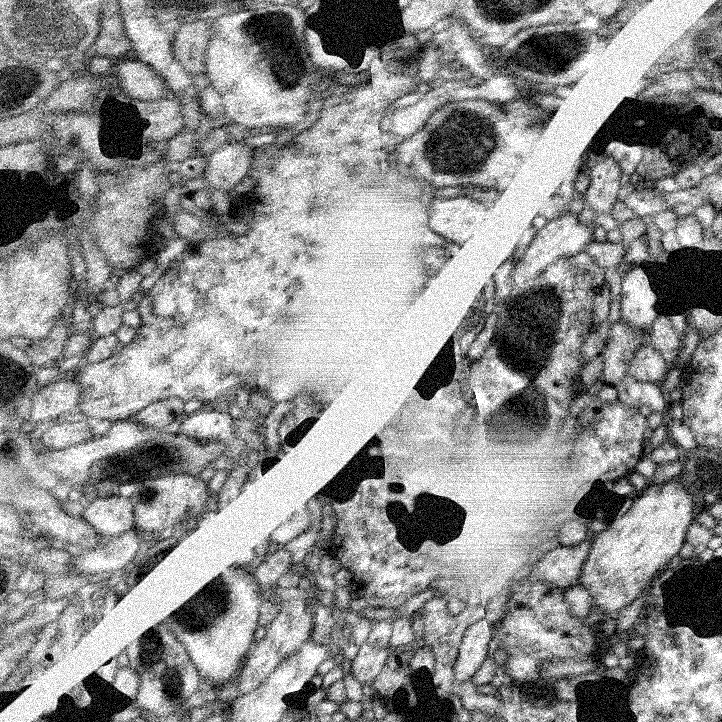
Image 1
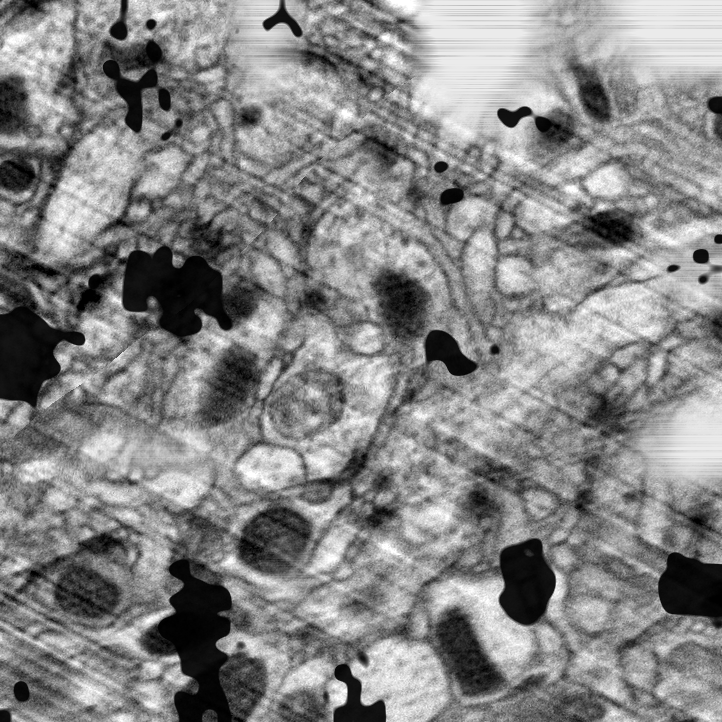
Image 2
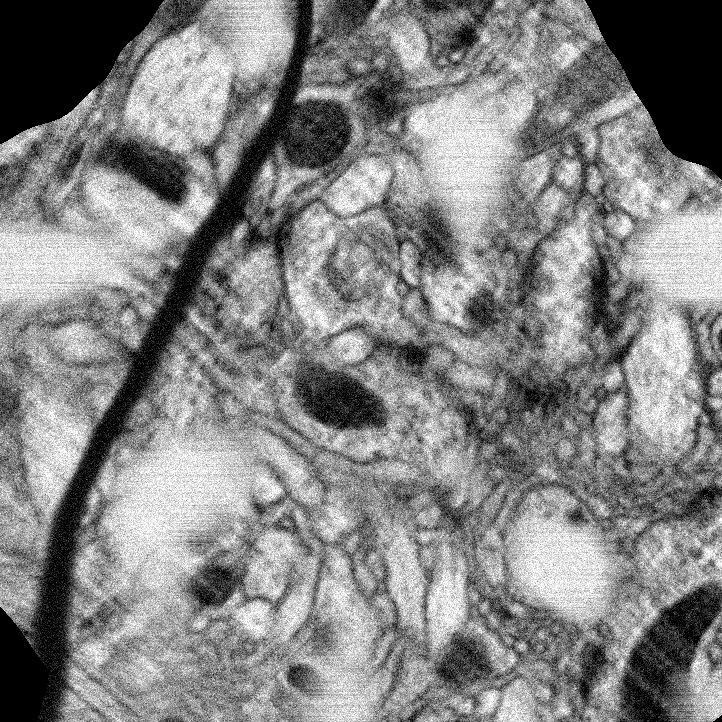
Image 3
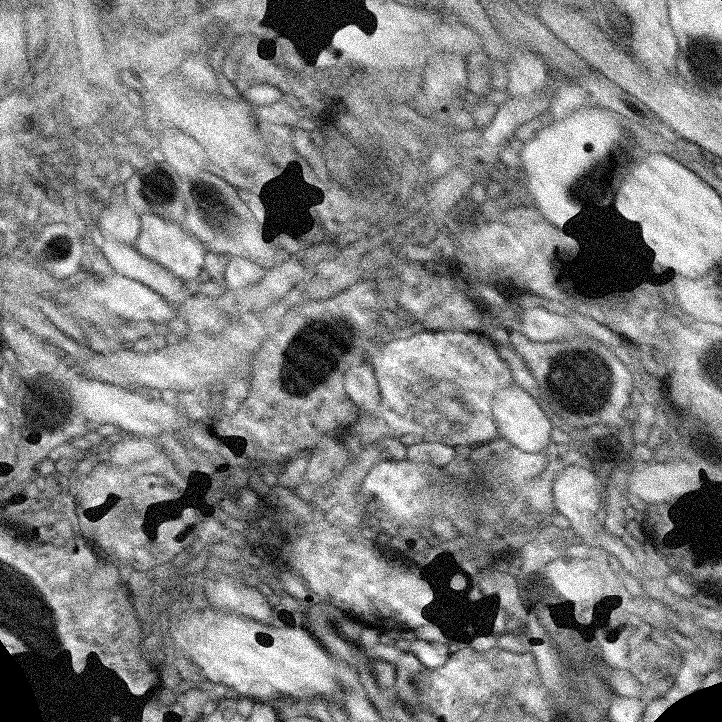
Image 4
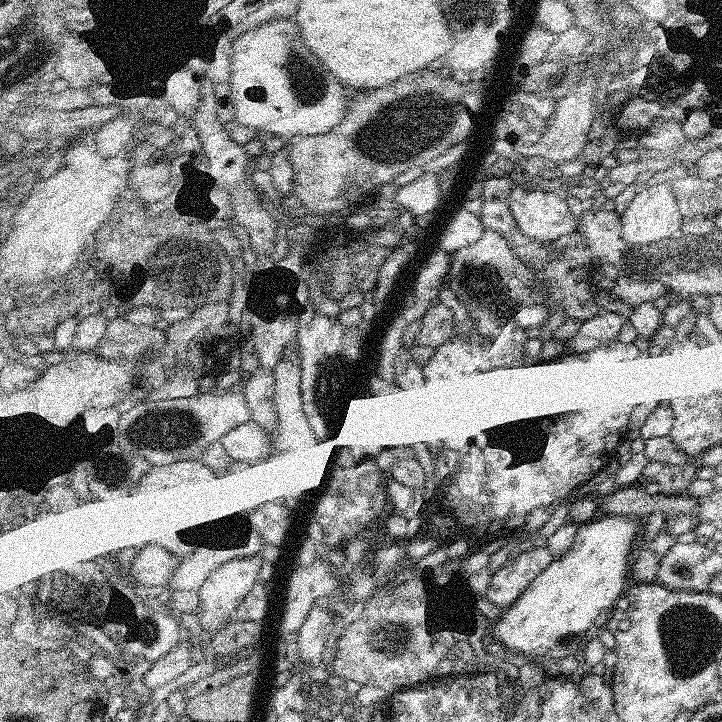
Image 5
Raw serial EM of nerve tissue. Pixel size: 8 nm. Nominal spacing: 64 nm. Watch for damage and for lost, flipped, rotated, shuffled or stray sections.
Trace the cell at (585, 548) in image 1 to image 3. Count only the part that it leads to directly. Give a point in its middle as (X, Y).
(612, 432)

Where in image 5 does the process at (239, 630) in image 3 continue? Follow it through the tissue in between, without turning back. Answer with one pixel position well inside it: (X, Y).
(154, 567)

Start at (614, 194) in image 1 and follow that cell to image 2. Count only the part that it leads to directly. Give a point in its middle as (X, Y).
(150, 570)

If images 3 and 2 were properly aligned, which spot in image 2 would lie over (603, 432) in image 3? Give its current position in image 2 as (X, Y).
(176, 171)

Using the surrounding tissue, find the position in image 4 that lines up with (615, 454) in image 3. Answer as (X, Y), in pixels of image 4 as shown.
(213, 600)

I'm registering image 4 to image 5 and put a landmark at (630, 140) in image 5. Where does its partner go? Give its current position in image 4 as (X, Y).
(642, 532)

